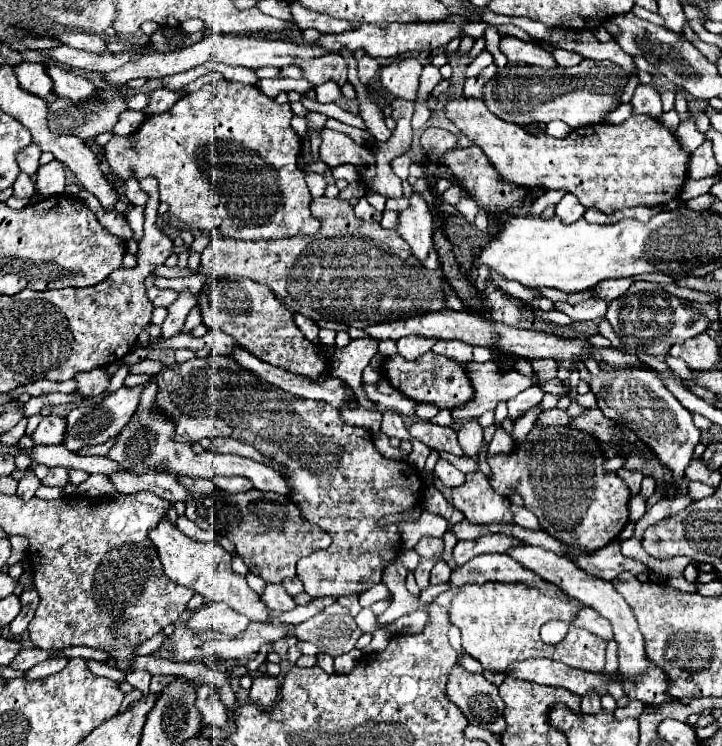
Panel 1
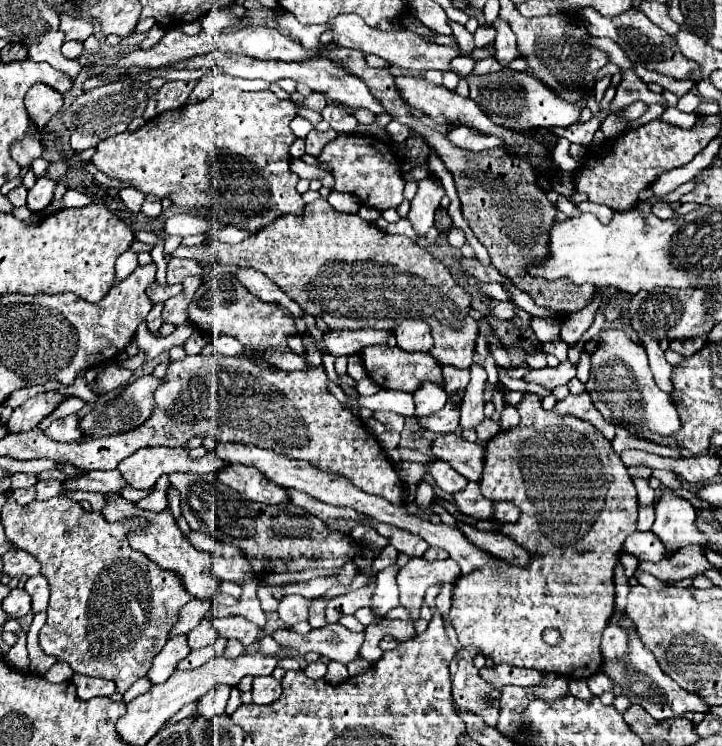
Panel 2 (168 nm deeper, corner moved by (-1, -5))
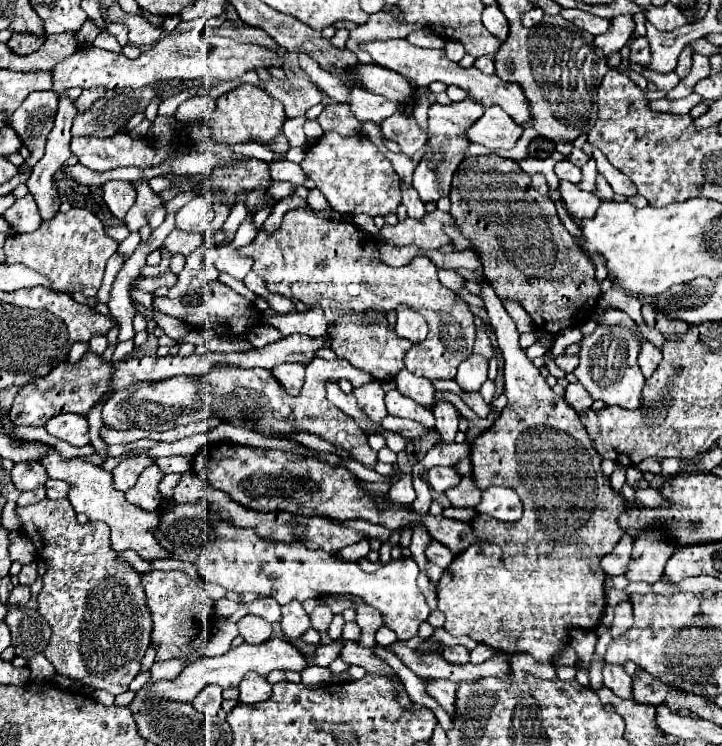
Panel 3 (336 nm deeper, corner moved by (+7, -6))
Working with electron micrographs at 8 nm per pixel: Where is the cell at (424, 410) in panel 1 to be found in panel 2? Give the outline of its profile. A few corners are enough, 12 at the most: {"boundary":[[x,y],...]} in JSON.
{"boundary":[[435,383],[415,393],[415,417],[439,411],[447,393]]}

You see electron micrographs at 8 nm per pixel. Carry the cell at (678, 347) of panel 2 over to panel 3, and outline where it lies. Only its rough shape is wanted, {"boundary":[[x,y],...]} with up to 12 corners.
{"boundary":[[657,314],[655,326],[663,336],[683,334],[689,324]]}

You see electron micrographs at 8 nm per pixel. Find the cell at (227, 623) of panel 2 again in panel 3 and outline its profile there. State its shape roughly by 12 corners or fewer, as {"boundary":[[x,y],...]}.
{"boundary":[[255,614],[241,618],[239,632],[247,644],[263,644],[273,626]]}

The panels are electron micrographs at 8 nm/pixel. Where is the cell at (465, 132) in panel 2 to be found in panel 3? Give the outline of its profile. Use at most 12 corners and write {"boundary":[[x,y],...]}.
{"boundary":[[491,106],[467,132],[487,148],[513,148],[523,126]]}

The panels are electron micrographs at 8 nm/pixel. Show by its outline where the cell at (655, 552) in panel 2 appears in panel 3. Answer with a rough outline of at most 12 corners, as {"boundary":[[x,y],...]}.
{"boundary":[[629,536],[607,556],[601,568],[607,576],[621,576],[627,560],[631,560]]}

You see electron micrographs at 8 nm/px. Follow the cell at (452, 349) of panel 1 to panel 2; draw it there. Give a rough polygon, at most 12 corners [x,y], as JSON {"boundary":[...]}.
{"boundary":[[441,365],[447,395],[463,391],[469,367]]}

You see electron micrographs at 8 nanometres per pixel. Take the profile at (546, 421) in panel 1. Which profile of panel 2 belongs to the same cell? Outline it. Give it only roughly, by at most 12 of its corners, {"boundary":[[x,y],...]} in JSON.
{"boundary":[[569,395],[553,407],[555,415],[575,415],[597,427],[605,439],[615,425],[605,423],[591,397]]}

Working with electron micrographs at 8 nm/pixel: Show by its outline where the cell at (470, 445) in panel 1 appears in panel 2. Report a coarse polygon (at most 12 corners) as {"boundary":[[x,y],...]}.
{"boundary":[[471,365],[471,381],[461,405],[461,427],[475,429],[483,419],[483,365]]}

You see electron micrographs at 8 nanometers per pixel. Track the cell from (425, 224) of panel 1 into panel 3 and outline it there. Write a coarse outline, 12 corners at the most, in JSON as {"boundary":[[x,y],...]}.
{"boundary":[[473,98],[429,108],[429,148],[413,174],[423,202],[449,196],[483,116]]}

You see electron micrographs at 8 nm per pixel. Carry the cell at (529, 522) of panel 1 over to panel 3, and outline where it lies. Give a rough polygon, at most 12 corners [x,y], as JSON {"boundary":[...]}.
{"boundary":[[503,486],[483,490],[481,514],[507,522],[523,512],[517,492]]}

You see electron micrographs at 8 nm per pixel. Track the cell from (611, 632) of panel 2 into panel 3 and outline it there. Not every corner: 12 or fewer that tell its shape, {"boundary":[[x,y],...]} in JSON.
{"boundary":[[605,664],[603,684],[619,698],[633,698],[623,666]]}

